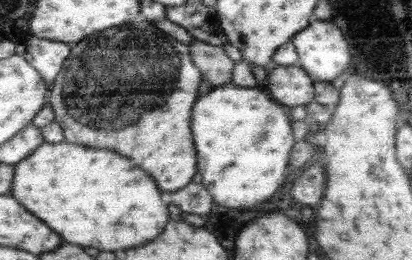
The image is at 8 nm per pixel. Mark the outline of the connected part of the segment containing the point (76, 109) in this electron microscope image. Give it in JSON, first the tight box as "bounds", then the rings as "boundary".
{"bounds":[48,17,202,191],"boundary":[[[139,17],[133,22],[95,32],[71,45],[69,57],[49,89],[48,102],[55,113],[54,121],[63,128],[65,141],[95,149],[113,149],[127,155],[137,167],[145,169],[163,191],[175,191],[191,183],[191,177],[197,173],[191,109],[202,81],[199,68],[189,56],[189,46]]]}

